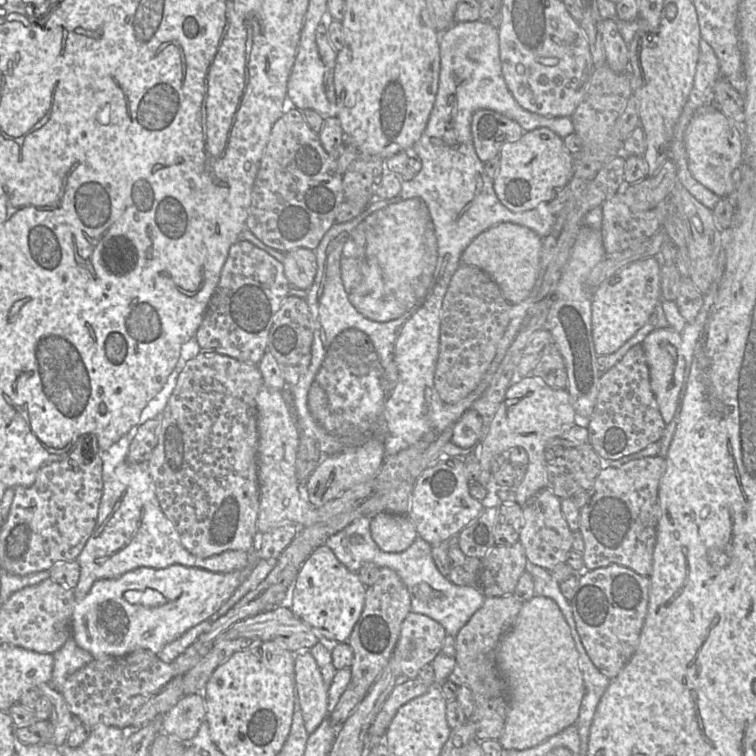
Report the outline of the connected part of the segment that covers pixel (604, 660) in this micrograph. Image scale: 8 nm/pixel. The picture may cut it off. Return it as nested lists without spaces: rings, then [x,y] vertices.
[[[619,564],[589,570],[579,576],[576,593],[570,601],[576,629],[581,642],[598,670],[608,679],[614,679],[635,653],[649,602],[649,577],[642,576],[632,569]]]

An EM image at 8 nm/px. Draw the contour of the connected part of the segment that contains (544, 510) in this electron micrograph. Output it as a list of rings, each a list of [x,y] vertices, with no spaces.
[[[548,487],[540,490],[522,506],[522,527],[518,541],[524,547],[527,560],[548,571],[552,571],[558,564],[567,561],[567,554],[572,549],[572,531],[562,513],[561,499],[554,495]]]

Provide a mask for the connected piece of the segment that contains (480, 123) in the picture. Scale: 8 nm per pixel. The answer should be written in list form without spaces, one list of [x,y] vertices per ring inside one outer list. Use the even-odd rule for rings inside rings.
[[[479,109],[471,118],[473,146],[483,163],[499,157],[502,146],[518,140],[523,133],[516,121],[490,109]]]

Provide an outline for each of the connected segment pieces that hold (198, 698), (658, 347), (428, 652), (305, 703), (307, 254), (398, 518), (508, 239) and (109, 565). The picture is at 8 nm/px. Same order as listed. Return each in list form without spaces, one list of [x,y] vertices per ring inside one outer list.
[[[202,694],[183,696],[163,716],[163,732],[182,742],[189,742],[206,721],[206,708]]]
[[[667,327],[651,332],[641,344],[650,368],[651,390],[655,397],[659,412],[666,425],[669,424],[674,417],[684,379],[685,358],[681,343],[681,333],[678,333],[671,327]]]
[[[410,612],[401,625],[392,657],[397,658],[404,679],[418,677],[420,670],[442,652],[447,632],[430,617]]]
[[[309,651],[295,653],[295,684],[305,728],[313,733],[328,716],[328,689]]]
[[[308,248],[290,250],[286,252],[283,266],[290,286],[308,290],[313,284],[317,272],[315,251]]]
[[[387,512],[371,518],[370,532],[379,549],[388,553],[407,550],[418,537],[415,525],[408,516]]]
[[[511,222],[497,224],[476,236],[463,251],[460,262],[485,272],[499,287],[510,305],[524,301],[531,293],[540,266],[541,238],[530,228]]]
[[[125,461],[103,482],[95,527],[76,560],[80,566],[80,577],[73,591],[76,600],[81,601],[97,580],[118,578],[140,567],[163,569],[179,564],[229,573],[247,567],[249,553],[227,550],[206,558],[191,554],[182,545],[176,528],[160,507],[148,463]]]

